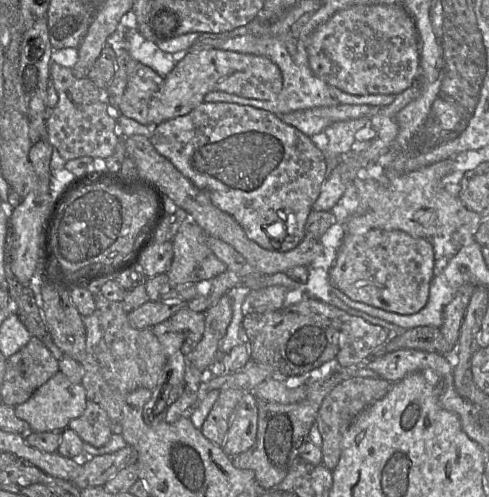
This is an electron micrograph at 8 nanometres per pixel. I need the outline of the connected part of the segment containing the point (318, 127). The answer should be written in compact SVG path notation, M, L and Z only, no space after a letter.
M341 104L297 110L278 115L278 117L284 123L311 137L315 134L323 133L327 127L336 122L371 117L380 108L368 105Z

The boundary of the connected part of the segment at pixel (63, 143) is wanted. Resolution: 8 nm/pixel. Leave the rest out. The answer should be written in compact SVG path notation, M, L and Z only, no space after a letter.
M53 62L50 64L50 79L58 93L56 106L46 115L50 145L65 161L79 157L106 160L114 153L122 137L117 130L116 117L105 101L104 90L87 77L76 77L71 68Z

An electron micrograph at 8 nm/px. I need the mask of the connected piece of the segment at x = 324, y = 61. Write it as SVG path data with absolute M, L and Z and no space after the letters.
M403 4L356 5L336 12L311 35L308 61L312 72L326 83L352 95L398 95L418 79L421 64L418 31Z

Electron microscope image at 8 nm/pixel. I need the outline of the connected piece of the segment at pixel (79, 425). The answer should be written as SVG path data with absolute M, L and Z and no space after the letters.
M87 401L84 412L71 420L68 428L96 448L105 445L112 435L106 411L92 401Z

